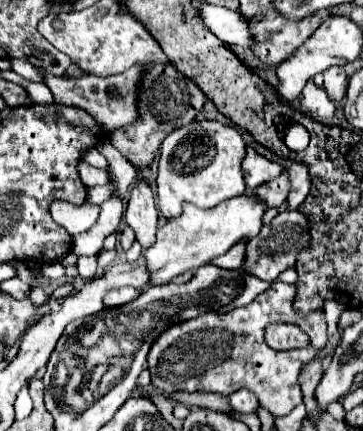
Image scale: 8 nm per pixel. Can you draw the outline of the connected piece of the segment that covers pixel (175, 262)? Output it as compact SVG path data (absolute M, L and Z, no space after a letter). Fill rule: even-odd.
M254 196L232 198L230 202L222 202L214 210L202 210L196 206L186 206L182 218L168 220L156 234L154 246L144 252L146 268L150 272L150 280L146 286L168 284L174 276L184 274L186 270L198 270L200 266L212 262L216 256L226 254L238 240L244 236L254 238L262 228L262 206L254 202Z

